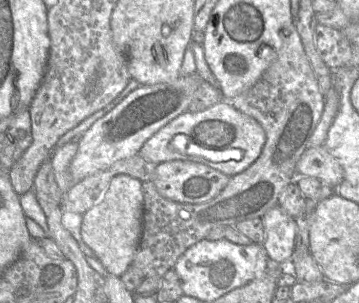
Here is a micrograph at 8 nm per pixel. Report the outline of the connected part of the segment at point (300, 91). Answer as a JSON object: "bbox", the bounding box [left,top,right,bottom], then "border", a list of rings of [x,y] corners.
{"bbox":[132,25,325,280],"border":[[[291,25],[284,29],[282,38],[283,45],[276,59],[265,70],[261,78],[250,89],[230,101],[235,109],[254,118],[266,133],[266,142],[257,160],[243,172],[231,176],[227,185],[217,196],[200,204],[172,201],[163,197],[152,181],[142,182],[143,226],[132,265],[139,268],[146,276],[145,278],[152,277],[161,280],[165,273],[174,267],[178,258],[190,246],[205,239],[212,229],[219,226],[234,226],[246,219],[262,217],[270,208],[278,205],[281,192],[289,183],[296,180],[296,164],[308,148],[311,136],[322,116],[325,96],[319,88],[296,26]]]}

